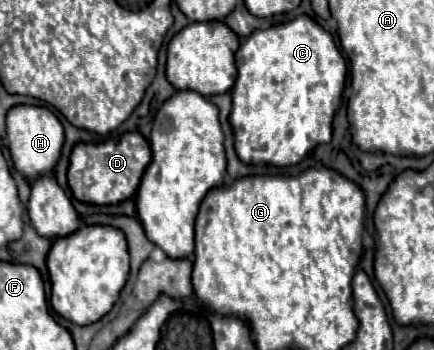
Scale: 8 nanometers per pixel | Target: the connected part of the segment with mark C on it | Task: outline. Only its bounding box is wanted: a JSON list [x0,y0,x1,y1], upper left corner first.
[229,16,347,166]

